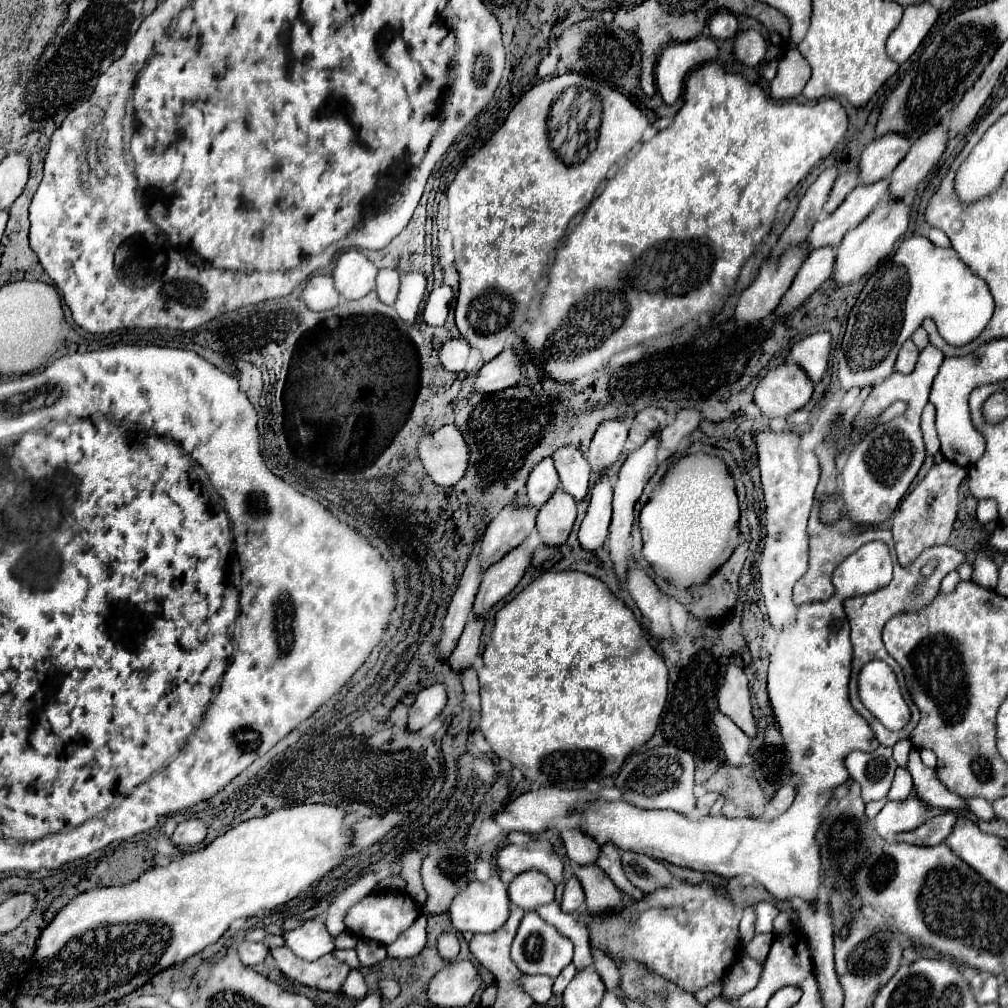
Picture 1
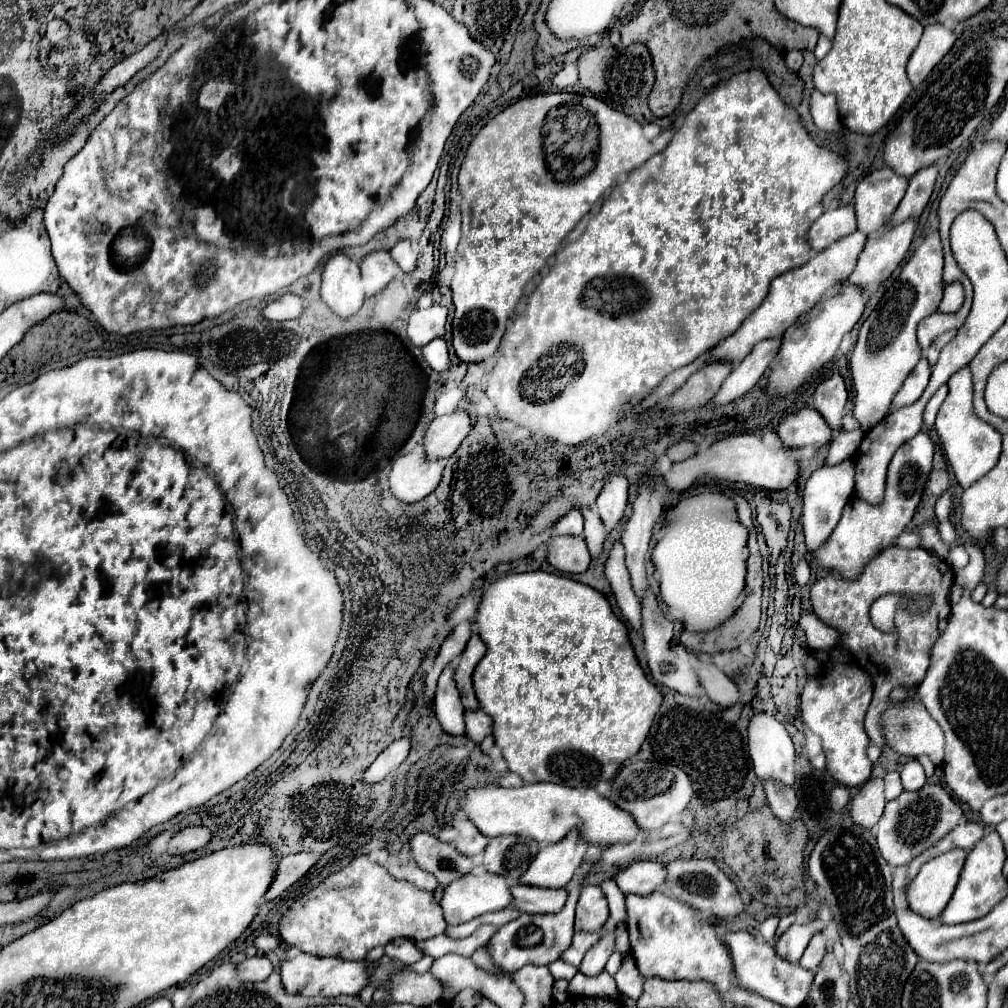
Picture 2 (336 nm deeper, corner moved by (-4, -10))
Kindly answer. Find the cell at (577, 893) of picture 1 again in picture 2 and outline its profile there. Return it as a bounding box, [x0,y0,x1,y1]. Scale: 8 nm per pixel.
[512,883,568,913]

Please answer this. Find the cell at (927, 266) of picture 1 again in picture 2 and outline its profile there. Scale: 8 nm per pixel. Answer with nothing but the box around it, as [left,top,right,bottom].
[850,231,944,431]

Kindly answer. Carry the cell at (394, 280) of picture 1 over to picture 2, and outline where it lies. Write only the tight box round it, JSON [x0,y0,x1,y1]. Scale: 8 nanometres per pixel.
[360,251,400,297]

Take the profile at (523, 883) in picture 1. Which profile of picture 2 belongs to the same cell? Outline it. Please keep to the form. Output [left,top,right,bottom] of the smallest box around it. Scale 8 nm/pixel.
[520,831,588,889]

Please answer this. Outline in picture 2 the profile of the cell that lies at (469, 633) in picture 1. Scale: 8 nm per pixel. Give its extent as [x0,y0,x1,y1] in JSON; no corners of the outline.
[464,707,492,743]

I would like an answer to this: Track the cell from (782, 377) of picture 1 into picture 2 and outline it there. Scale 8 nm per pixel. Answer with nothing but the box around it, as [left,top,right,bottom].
[776,407,832,447]

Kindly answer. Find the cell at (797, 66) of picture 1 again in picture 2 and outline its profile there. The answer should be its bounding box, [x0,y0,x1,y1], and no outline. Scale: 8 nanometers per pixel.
[810,91,840,131]

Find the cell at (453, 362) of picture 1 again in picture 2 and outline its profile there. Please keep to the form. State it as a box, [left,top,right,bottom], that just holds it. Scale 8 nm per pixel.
[422,339,450,371]

